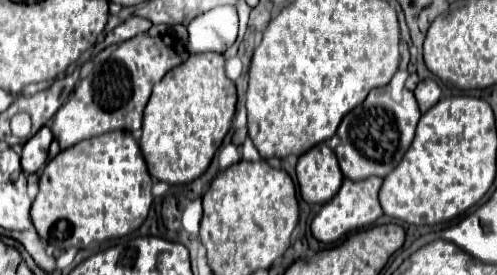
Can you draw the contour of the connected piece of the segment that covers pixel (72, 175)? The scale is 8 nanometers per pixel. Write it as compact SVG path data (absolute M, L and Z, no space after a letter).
M107 132L89 140L83 140L67 150L61 150L47 166L43 176L39 178L39 194L31 206L31 220L37 228L37 234L67 250L67 248L87 248L93 242L105 242L111 238L125 236L137 230L151 208L153 194L151 194L153 180L147 172L147 164L141 156L141 148L129 132Z

